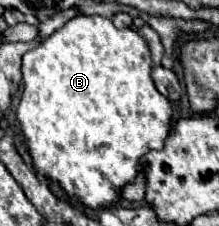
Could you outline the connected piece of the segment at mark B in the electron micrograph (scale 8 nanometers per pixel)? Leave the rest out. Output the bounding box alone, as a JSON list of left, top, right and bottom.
[16,16,172,208]

